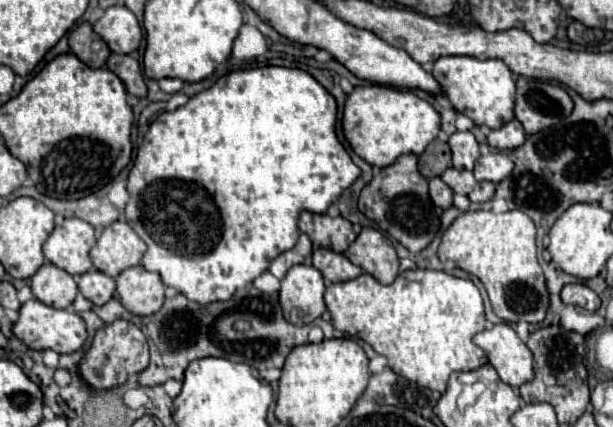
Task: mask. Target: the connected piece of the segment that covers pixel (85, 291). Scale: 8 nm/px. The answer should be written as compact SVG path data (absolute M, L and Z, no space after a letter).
M88 270L86 274L82 274L78 278L78 290L92 304L102 306L102 304L106 304L114 296L116 284L114 284L114 278L102 274L98 270Z

